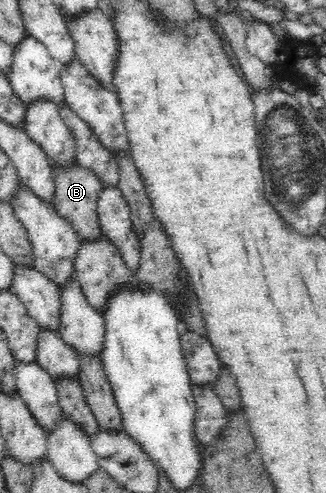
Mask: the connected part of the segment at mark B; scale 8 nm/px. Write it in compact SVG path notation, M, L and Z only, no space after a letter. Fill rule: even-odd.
M77 160L69 167L54 167L52 178L55 182L52 202L54 208L58 214L62 215L62 218L74 227L74 231L78 233L78 238L91 241L104 237L97 213L98 197L103 187L102 181L92 171L78 165Z

